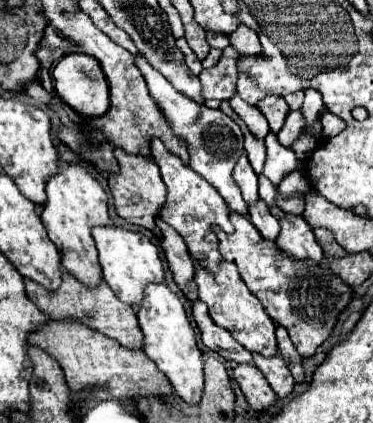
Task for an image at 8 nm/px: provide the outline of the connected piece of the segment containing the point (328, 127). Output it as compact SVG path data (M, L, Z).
M329 111L321 117L321 123L323 123L323 137L325 139L331 139L331 137L339 135L345 129L345 121L341 117L329 113Z

